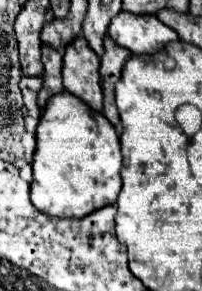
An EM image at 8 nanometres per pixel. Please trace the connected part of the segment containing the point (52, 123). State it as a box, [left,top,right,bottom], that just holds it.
[31,91,121,219]

